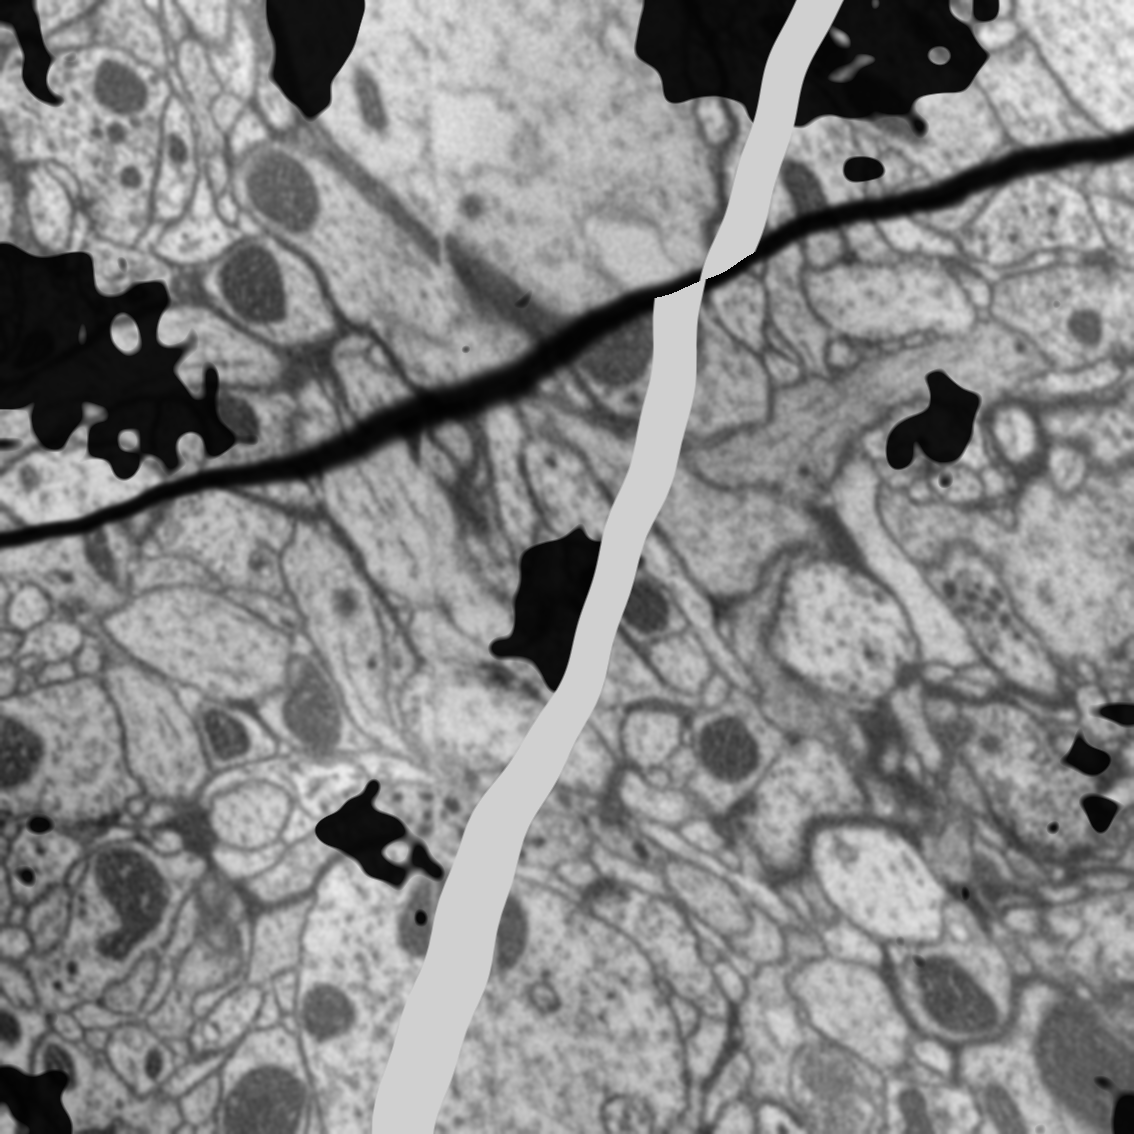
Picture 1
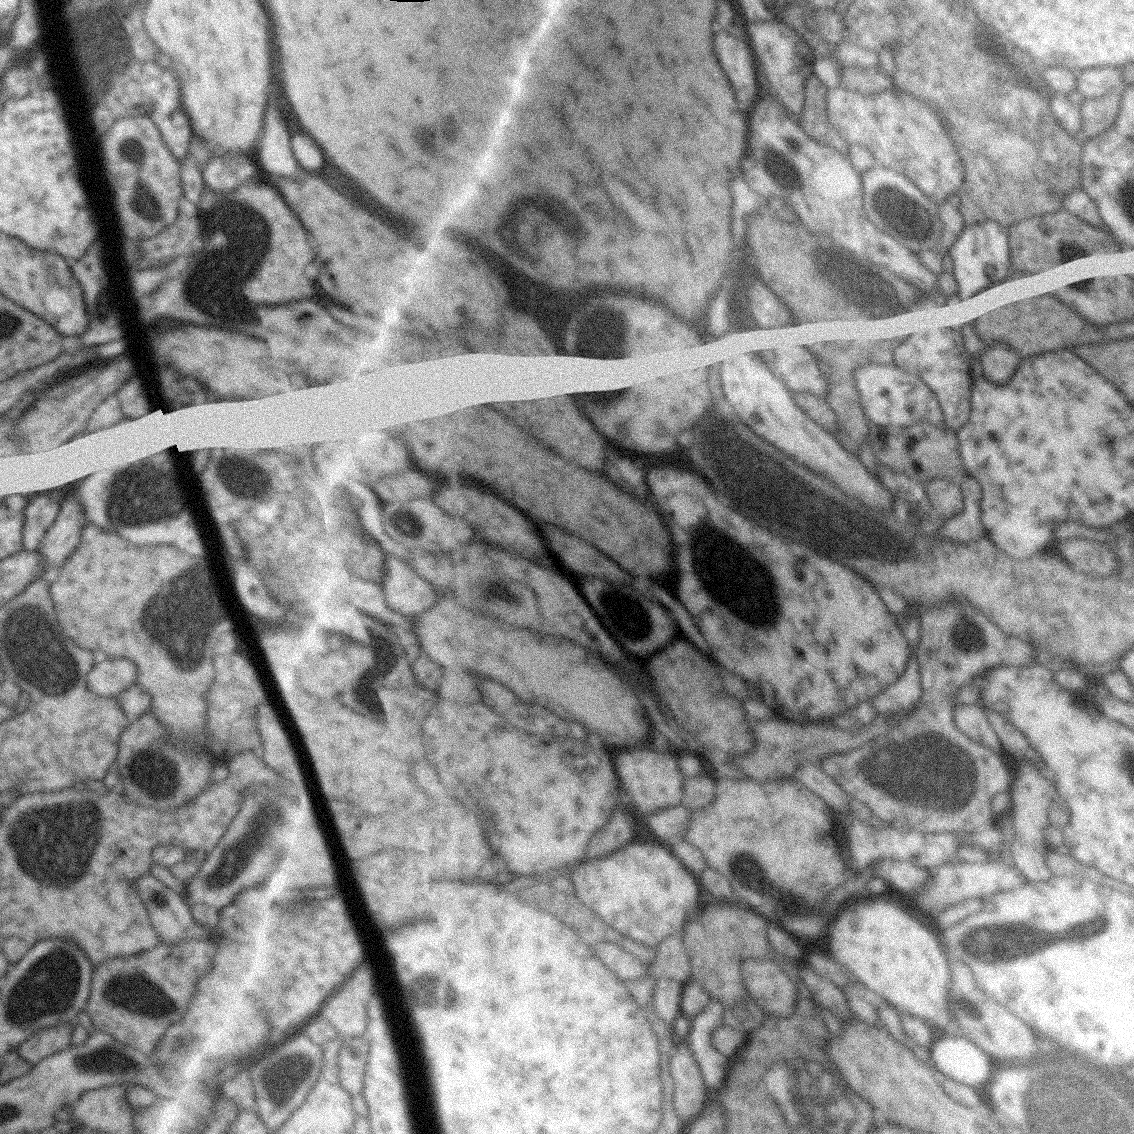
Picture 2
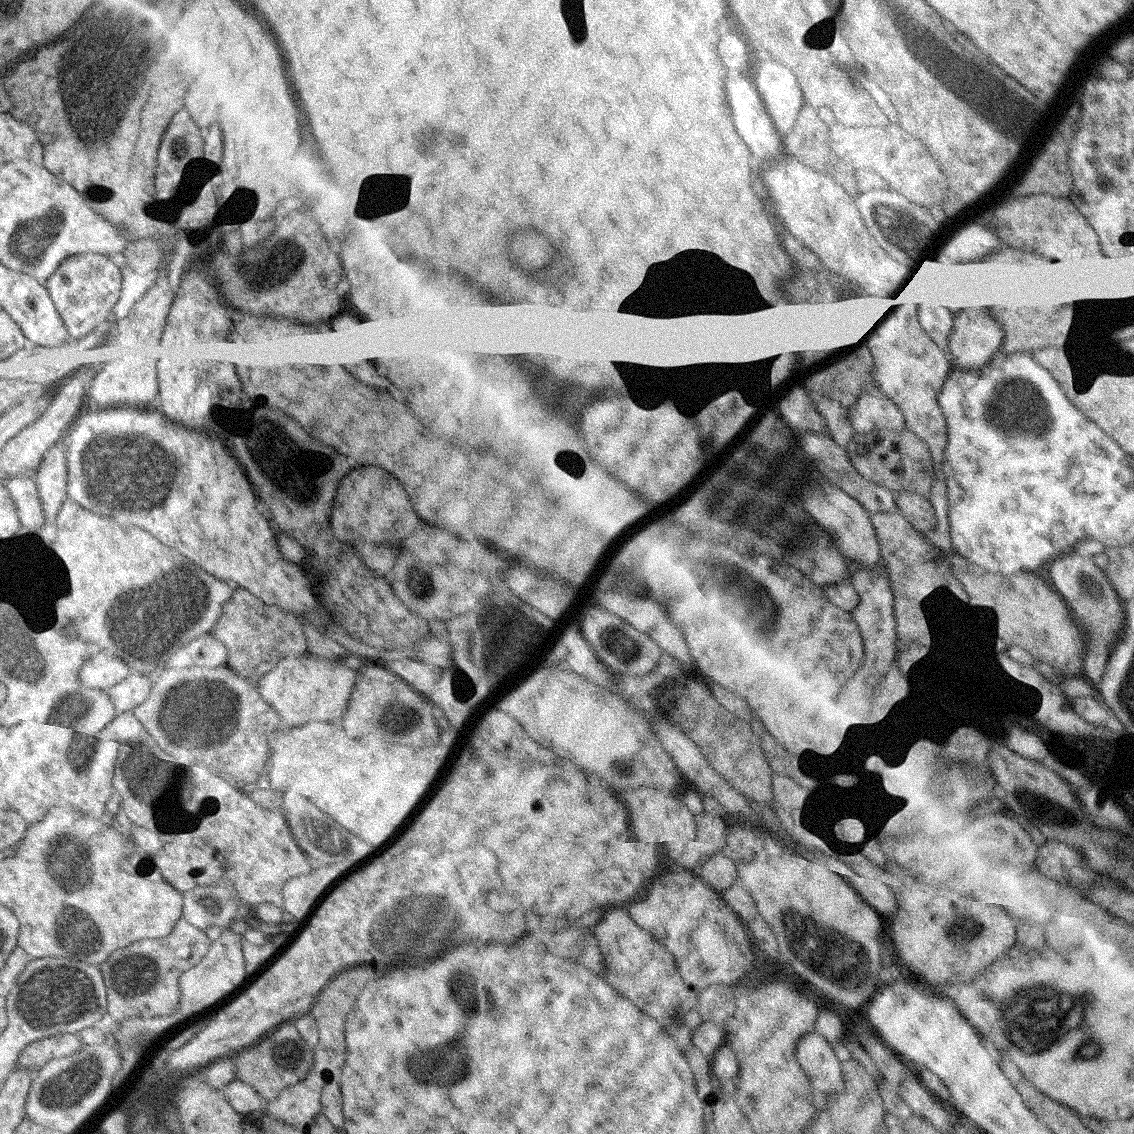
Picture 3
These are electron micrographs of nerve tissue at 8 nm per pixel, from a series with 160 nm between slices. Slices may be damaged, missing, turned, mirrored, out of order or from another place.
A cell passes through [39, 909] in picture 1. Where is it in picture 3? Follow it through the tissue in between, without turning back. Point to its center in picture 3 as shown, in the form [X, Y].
[38, 1053]

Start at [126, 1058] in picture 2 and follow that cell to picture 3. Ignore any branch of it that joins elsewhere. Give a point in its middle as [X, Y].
[72, 1092]

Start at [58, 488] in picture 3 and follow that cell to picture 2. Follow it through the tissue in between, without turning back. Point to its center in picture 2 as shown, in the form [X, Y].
[59, 543]

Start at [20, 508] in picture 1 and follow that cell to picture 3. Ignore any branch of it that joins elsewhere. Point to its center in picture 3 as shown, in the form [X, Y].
[189, 491]

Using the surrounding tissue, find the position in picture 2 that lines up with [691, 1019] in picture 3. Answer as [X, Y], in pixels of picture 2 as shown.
[651, 976]

